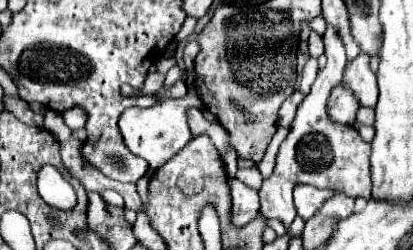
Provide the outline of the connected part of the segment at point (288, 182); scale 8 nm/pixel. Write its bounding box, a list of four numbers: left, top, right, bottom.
[260,25,372,229]

